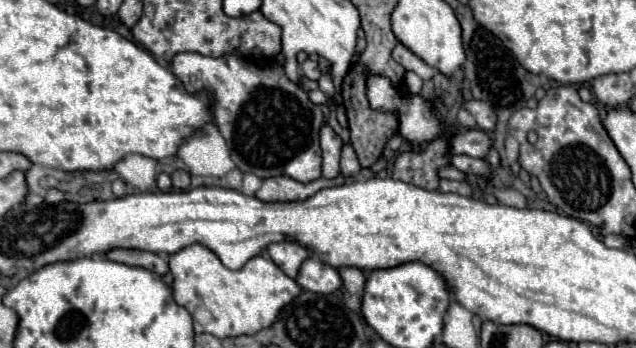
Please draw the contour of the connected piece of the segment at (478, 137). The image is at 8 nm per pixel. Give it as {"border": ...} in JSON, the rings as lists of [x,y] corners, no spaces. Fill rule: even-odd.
{"border":[[[479,128],[463,130],[451,140],[453,154],[467,154],[473,158],[483,158],[491,150],[491,146],[493,146],[493,136]]]}

